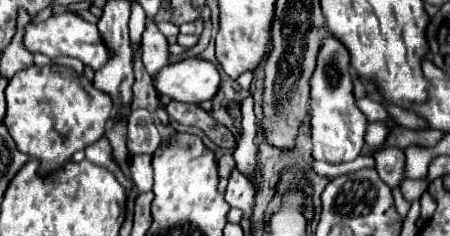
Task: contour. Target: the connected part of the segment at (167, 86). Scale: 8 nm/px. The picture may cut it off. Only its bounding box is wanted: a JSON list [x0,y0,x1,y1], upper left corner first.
[154,58,220,104]

